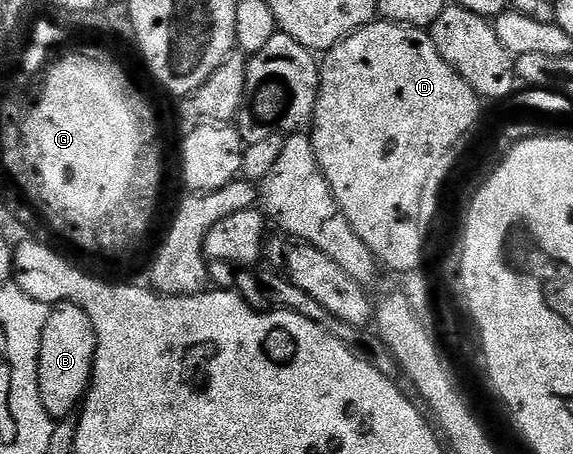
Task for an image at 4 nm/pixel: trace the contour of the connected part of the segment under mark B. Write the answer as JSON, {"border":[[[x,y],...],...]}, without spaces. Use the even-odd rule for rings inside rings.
{"border":[[[61,303],[54,306],[47,317],[47,325],[43,329],[39,353],[39,397],[43,401],[43,409],[47,409],[47,413],[53,420],[65,420],[78,410],[93,378],[93,358],[96,356],[97,328],[91,321],[91,317],[87,317],[87,313],[76,307],[74,303]]]}

